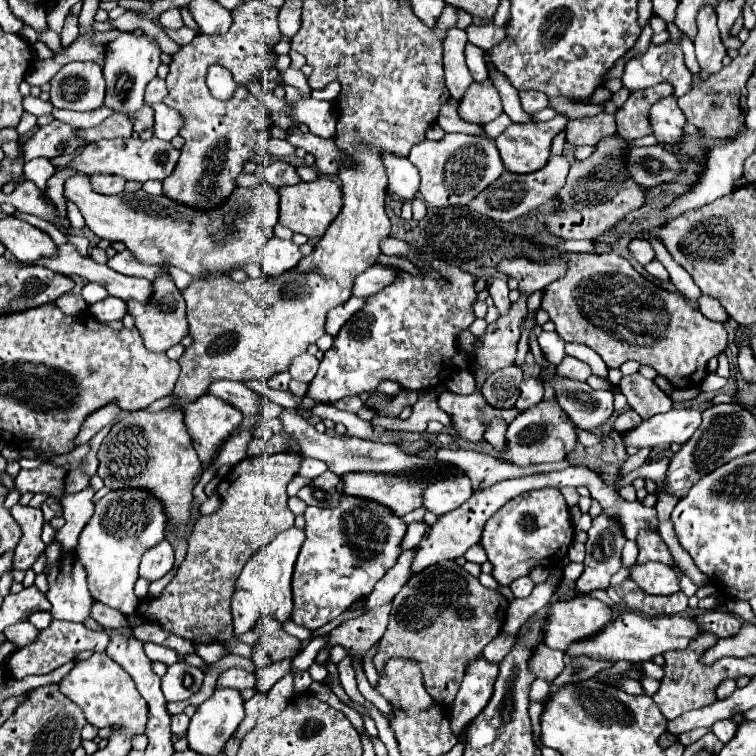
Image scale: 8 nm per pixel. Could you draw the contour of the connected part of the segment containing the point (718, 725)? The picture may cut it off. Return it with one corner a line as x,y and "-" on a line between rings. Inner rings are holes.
725,718
725,720
715,722
715,724
711,726
711,732
713,732
723,744
727,744
727,742
731,740
731,736
735,734
735,730
737,730
737,724
735,724
731,718

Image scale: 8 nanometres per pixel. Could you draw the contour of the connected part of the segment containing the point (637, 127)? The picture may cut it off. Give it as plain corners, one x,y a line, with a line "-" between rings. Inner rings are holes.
659,84
647,90
637,90
627,98
627,102
617,110
617,132
619,136
633,140
651,134
651,126
647,122
649,108
673,92
671,84

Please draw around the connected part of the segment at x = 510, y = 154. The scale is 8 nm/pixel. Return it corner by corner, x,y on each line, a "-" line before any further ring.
557,114
549,122
511,124
495,138
505,168
515,174
527,174
545,166
553,138
567,126
567,122
569,118
565,114

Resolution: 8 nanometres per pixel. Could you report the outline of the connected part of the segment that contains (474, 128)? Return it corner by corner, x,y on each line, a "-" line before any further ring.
451,98
447,102
447,106
443,106
443,110
439,112
437,124
445,130
445,132
461,132
461,134
471,134
471,136
485,136
485,130
481,124
469,124
465,120
459,118
457,114
457,102

